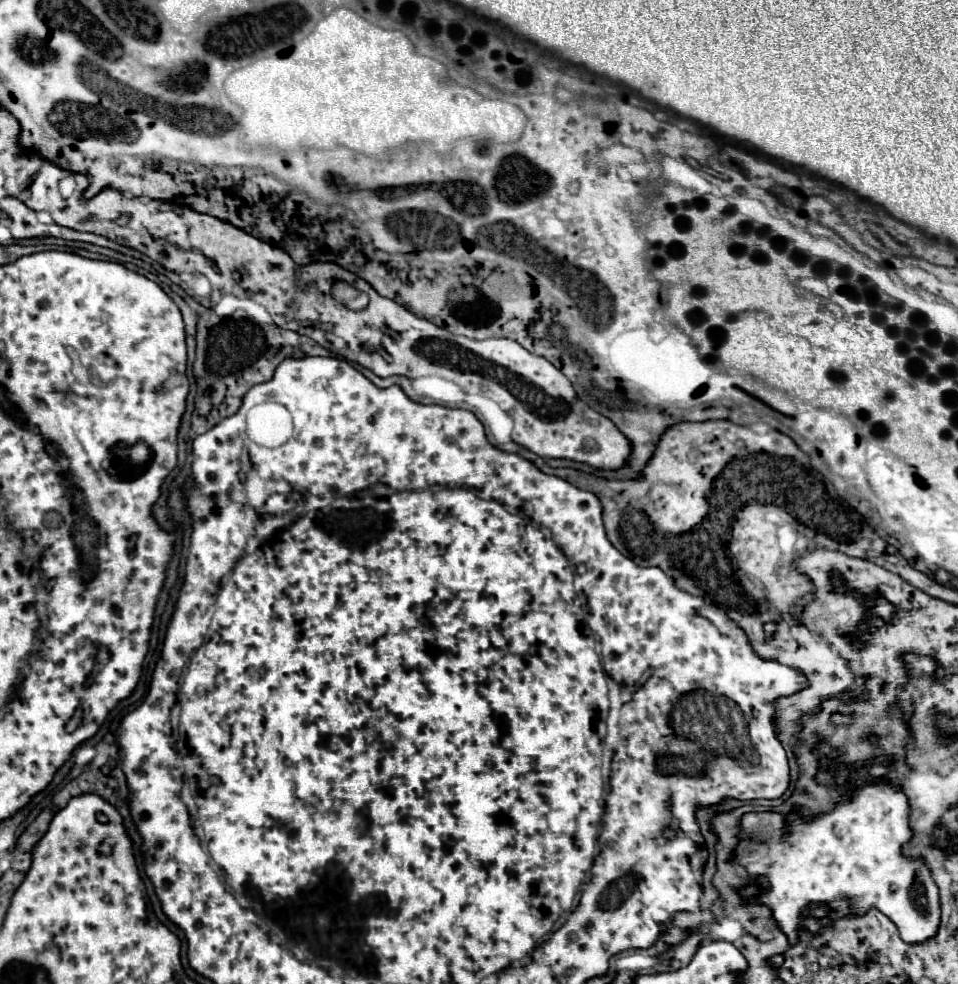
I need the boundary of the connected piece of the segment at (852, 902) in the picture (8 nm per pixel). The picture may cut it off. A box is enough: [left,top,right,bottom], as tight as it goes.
[737,784,941,944]

